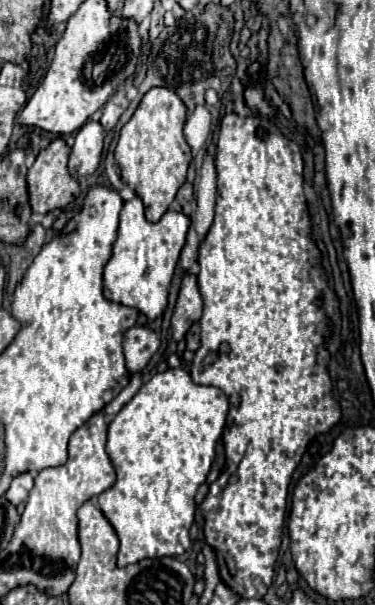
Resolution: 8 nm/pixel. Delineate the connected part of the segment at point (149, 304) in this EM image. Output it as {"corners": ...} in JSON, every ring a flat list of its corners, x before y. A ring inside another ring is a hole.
{"corners":[[140,198,124,202,120,212,118,236,112,246,112,254,104,264,104,296,110,302,136,308,150,320,162,316,168,304,168,288,174,276,174,268,180,256,180,250,186,242,186,232,190,218,182,212,168,210,162,220,156,224,144,218,144,208]]}

